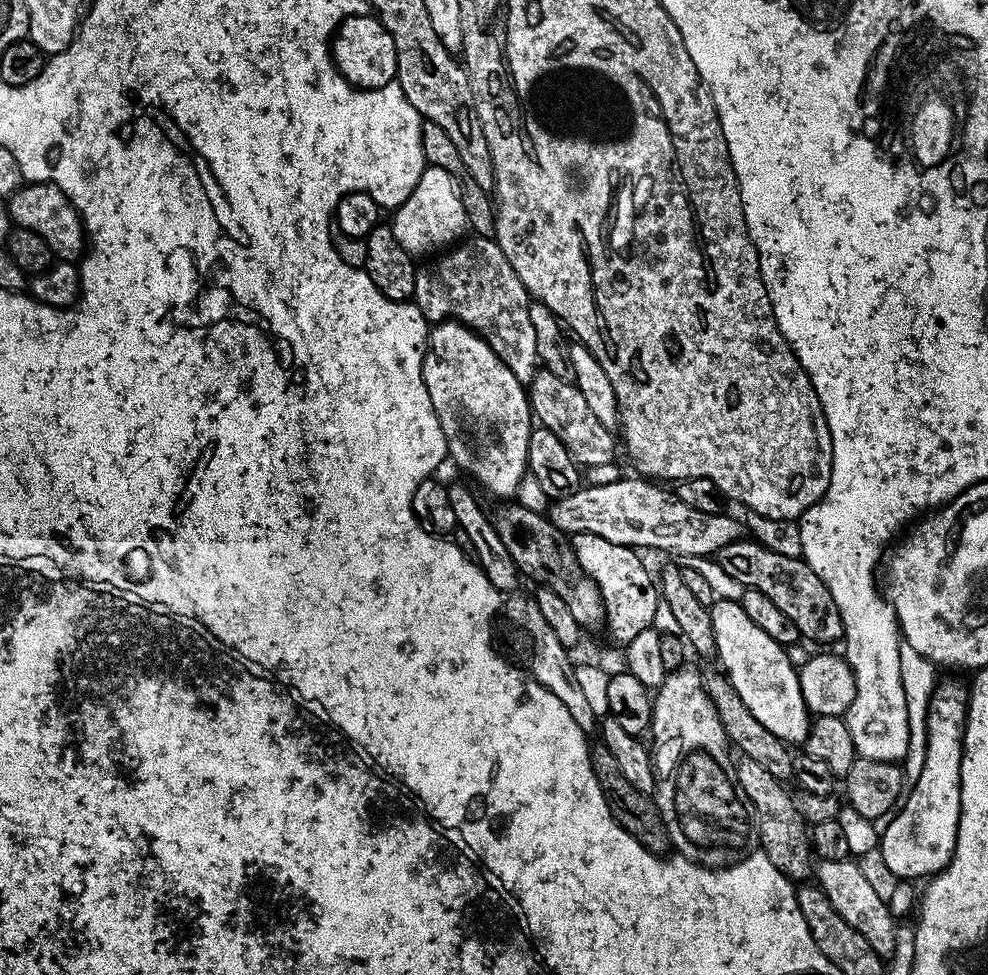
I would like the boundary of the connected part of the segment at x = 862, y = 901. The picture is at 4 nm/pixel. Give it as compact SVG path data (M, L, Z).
M852 858L820 860L814 868L814 880L826 894L830 906L834 906L834 910L838 910L838 914L842 914L842 918L846 918L846 922L850 922L850 926L854 926L854 930L858 930L858 934L874 946L876 953L885 958L891 957L896 951L898 920L892 916L888 902L878 898L877 891L870 886L859 863Z

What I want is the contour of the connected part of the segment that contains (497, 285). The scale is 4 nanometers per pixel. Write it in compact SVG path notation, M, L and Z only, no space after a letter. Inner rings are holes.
M465 239L463 242L457 243L451 250L432 258L437 258L437 260L430 261L425 268L417 267L414 303L419 306L429 322L453 319L477 332L488 343L490 350L494 350L494 354L498 354L498 358L502 358L502 362L506 362L510 374L514 374L514 378L518 378L520 384L527 386L531 384L538 371L534 326L530 326L530 310L528 309L530 297L522 286L518 274L514 274L510 262L506 262L495 239L471 239Z

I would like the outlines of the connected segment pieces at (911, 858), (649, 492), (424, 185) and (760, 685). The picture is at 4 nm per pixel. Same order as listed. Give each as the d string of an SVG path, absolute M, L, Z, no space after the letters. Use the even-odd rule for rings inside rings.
M941 679L933 690L928 712L928 745L926 746L925 766L916 784L911 785L912 792L903 799L895 813L893 821L887 827L886 834L879 836L879 848L887 869L901 881L916 882L919 876L931 878L943 871L955 854L955 842L958 838L958 822L964 801L962 787L962 765L966 760L966 728L968 723L969 689L960 680Z
M635 478L636 480L612 480L609 484L596 484L593 488L582 486L574 494L562 496L551 501L552 512L550 519L552 525L566 534L589 532L598 534L598 538L606 538L606 542L621 544L627 548L645 550L644 548L657 548L660 552L677 552L681 558L689 556L715 557L722 546L741 539L740 524L732 516L724 516L723 511L702 514L702 510L694 510L678 498L675 491L666 489L659 483L648 478Z
M436 165L425 167L410 198L399 205L395 212L391 230L399 244L413 256L445 249L459 241L469 229L456 182L448 171Z
M717 599L711 605L711 610L717 659L721 660L725 676L738 691L738 696L742 698L742 702L746 703L746 708L750 710L758 722L761 722L762 726L765 726L766 730L769 730L779 740L790 746L803 745L808 739L812 716L802 696L799 669L790 662L785 647L775 642L774 638L770 638L768 634L763 633L747 617L739 601Z

